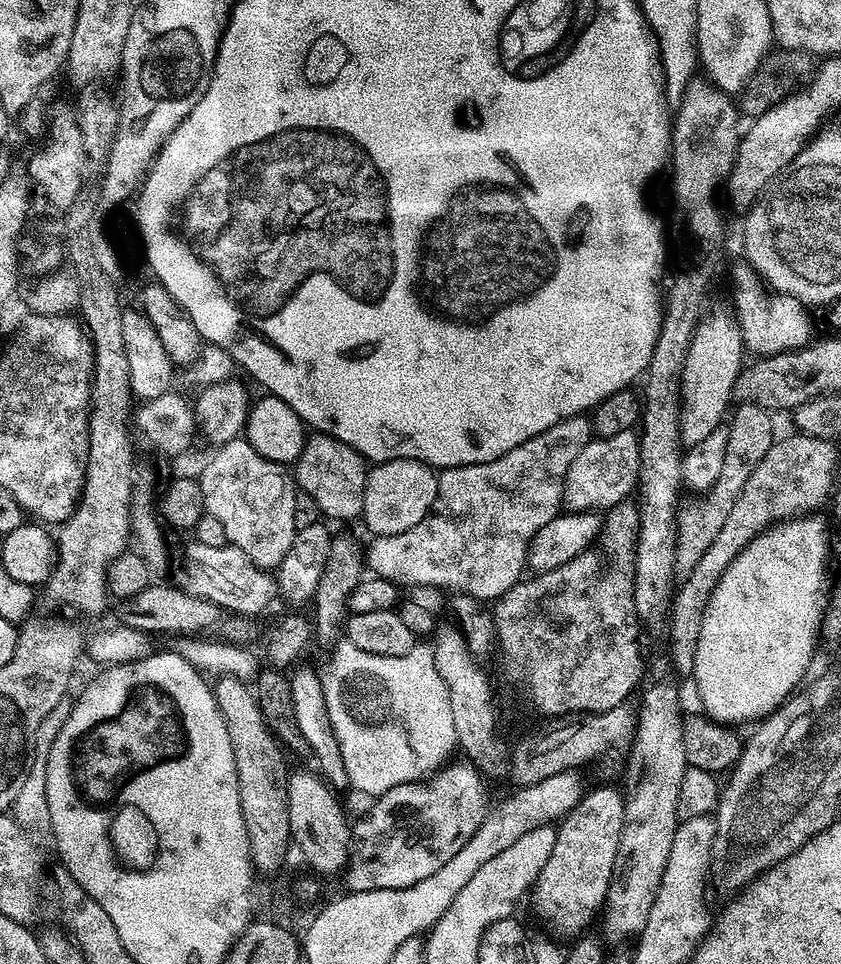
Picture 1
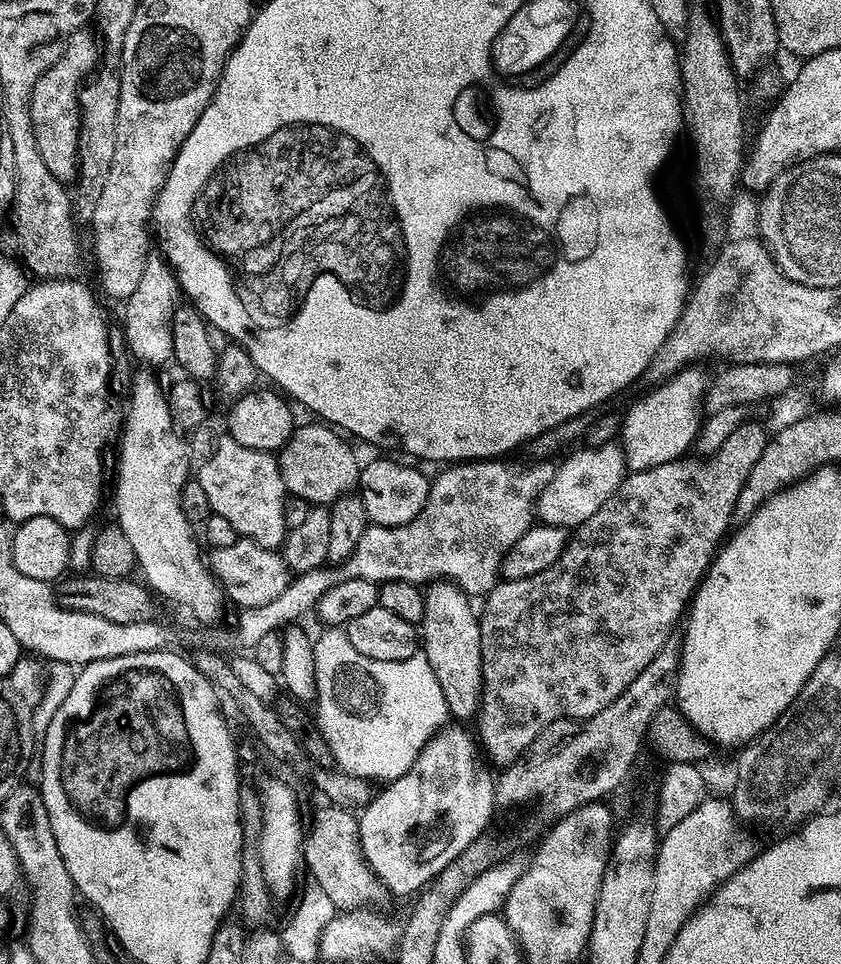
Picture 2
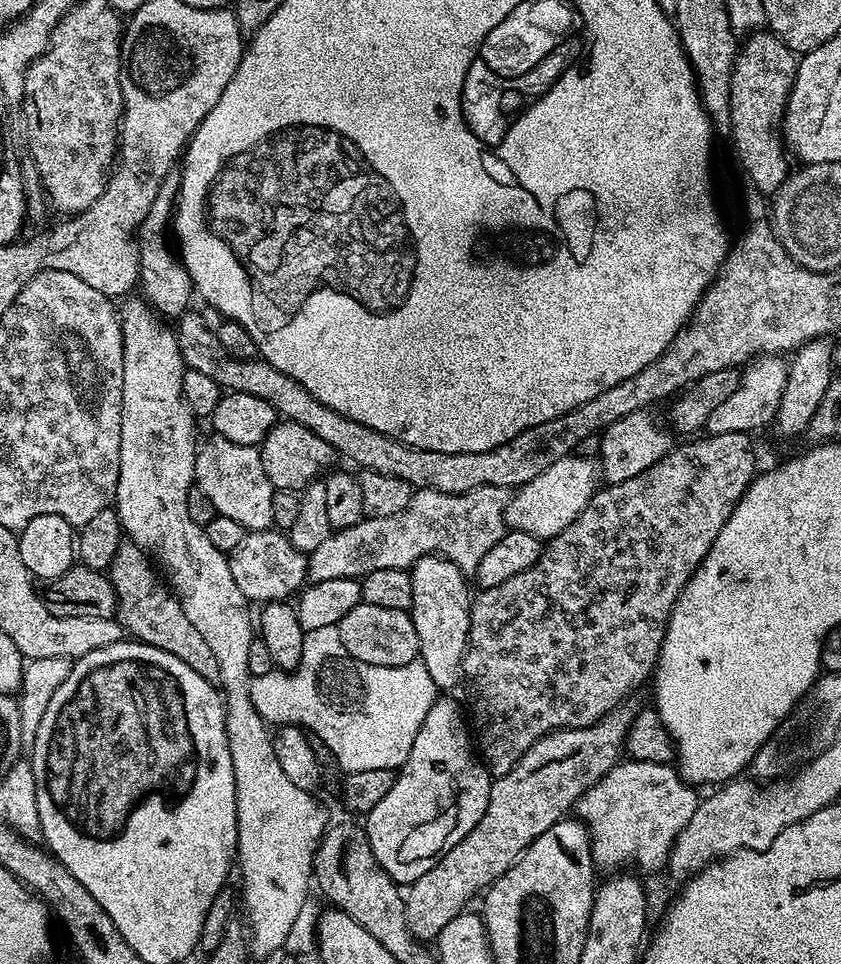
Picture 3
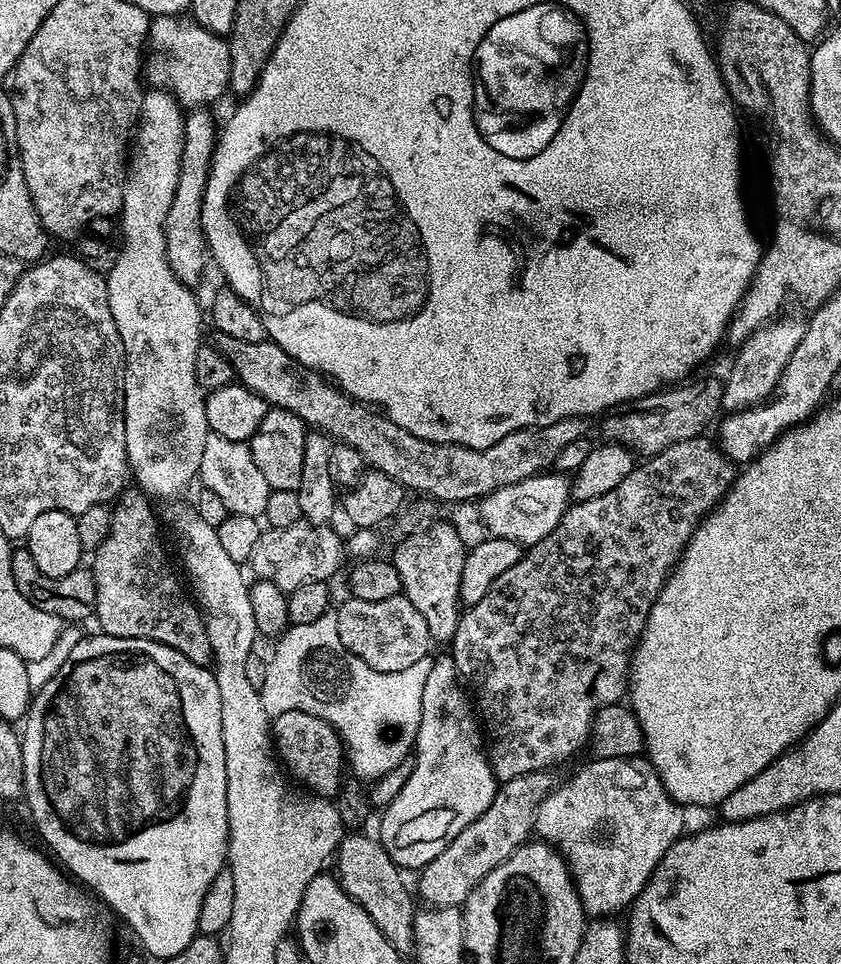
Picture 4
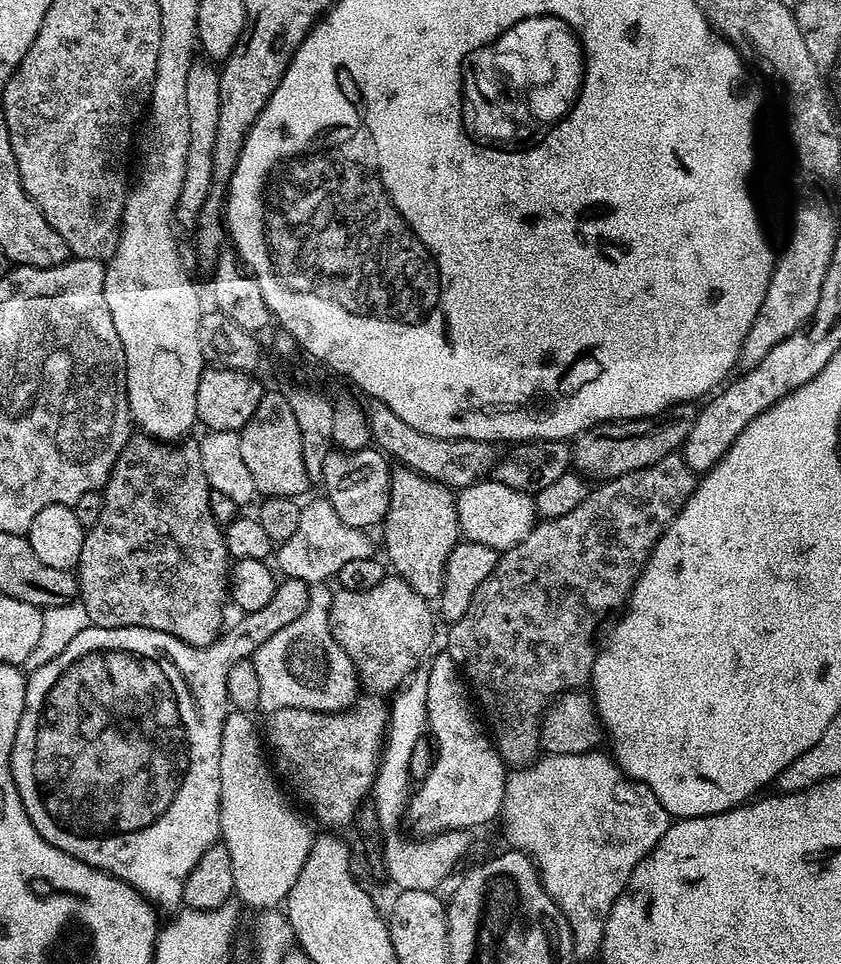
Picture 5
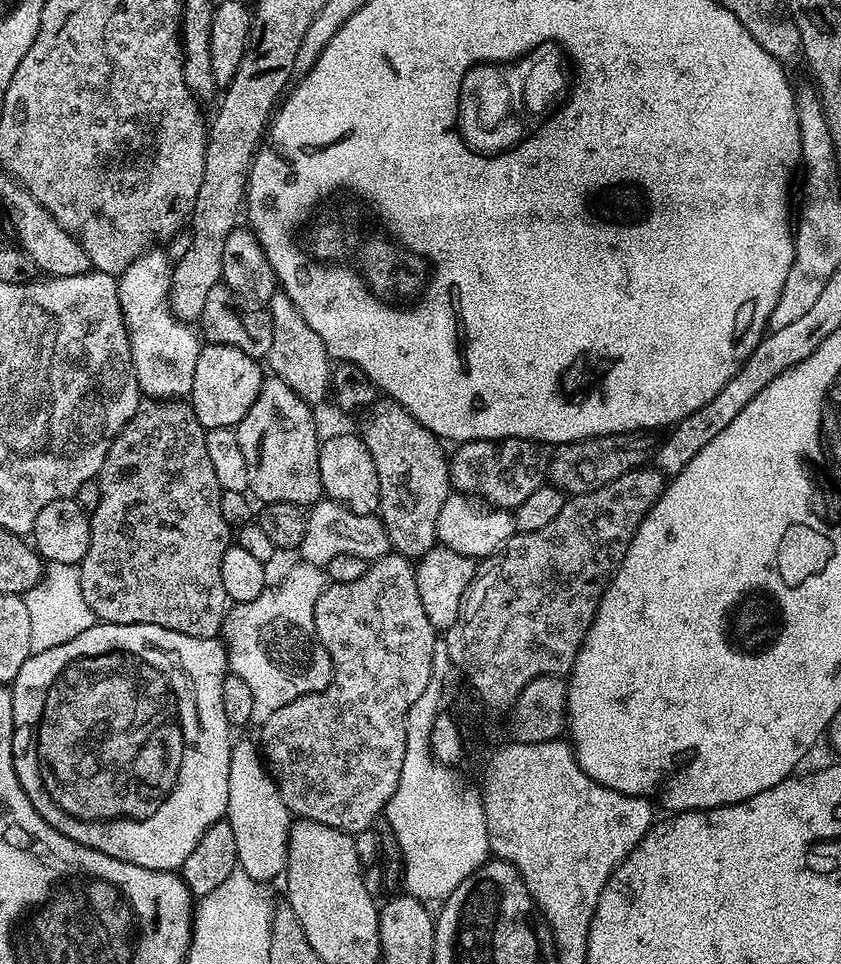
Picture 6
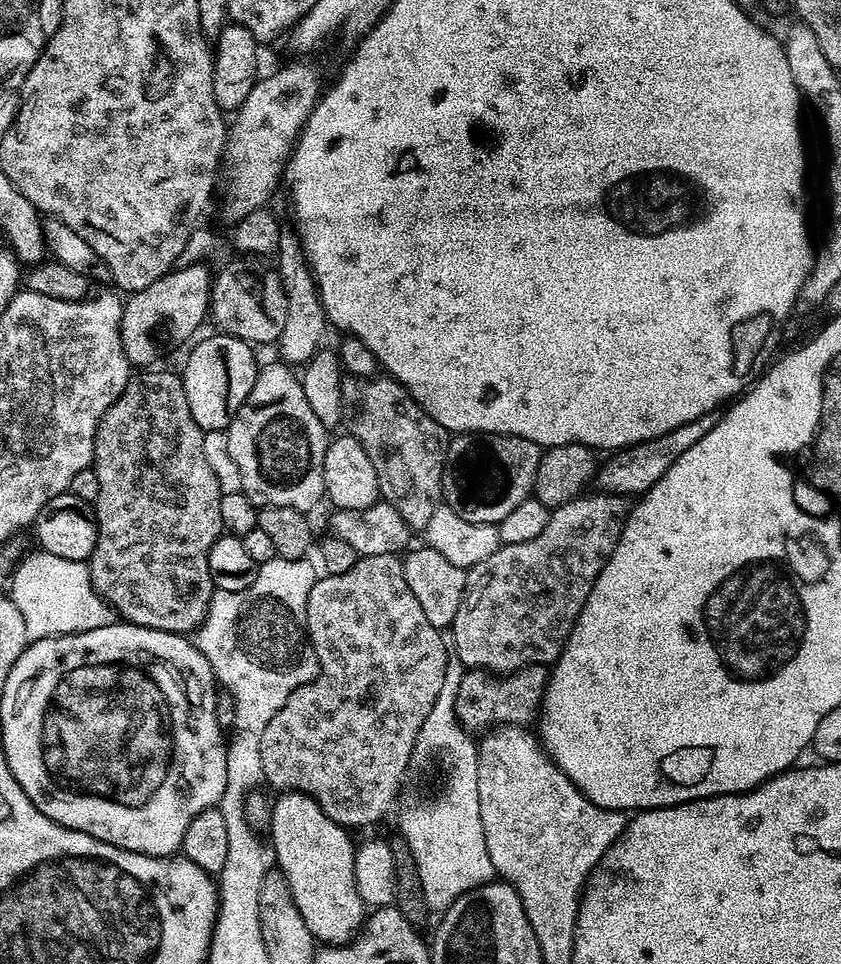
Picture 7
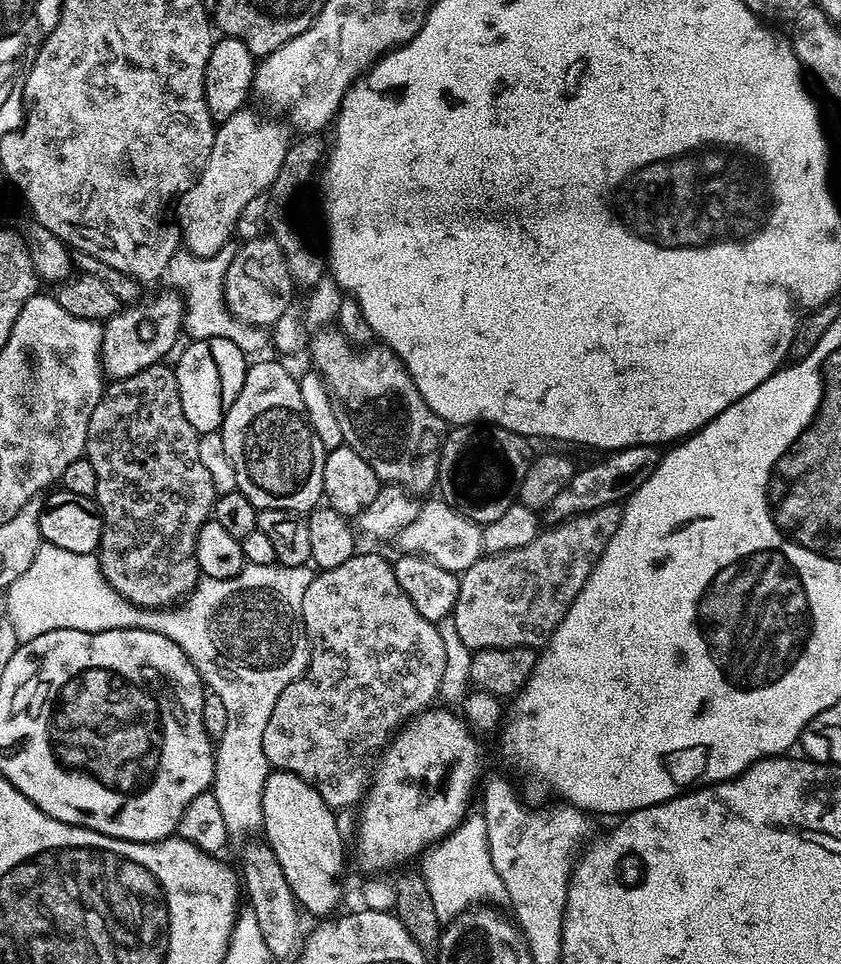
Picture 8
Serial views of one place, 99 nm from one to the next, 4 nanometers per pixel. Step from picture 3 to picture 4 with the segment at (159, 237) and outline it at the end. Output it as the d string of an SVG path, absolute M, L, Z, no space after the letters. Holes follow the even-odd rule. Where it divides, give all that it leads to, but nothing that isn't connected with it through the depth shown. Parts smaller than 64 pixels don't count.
M207 107L197 108L189 111L184 118L184 145L180 155L180 173L178 174L178 188L174 190L174 200L170 202L170 210L166 213L166 258L170 262L170 270L180 281L189 286L196 286L200 280L200 275L204 272L204 267L210 264L210 253L208 243L204 240L202 230L202 198L206 194L206 182L208 181L208 171L212 165L212 155L218 143L218 120L211 116Z

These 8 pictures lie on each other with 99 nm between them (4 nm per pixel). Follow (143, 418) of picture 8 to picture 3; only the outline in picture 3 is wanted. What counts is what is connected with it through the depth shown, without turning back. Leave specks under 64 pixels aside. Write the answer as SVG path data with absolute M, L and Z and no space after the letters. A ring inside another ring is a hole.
M131 542L121 544L106 575L118 597L115 618L125 633L131 634L141 644L149 644L158 650L166 650L166 654L174 654L174 658L186 662L194 674L202 674L206 682L219 685L220 667L218 658L214 658L214 650L210 650L210 642L206 642L206 638L198 634L194 622L186 618L186 610L182 610L180 601L158 575L148 553Z

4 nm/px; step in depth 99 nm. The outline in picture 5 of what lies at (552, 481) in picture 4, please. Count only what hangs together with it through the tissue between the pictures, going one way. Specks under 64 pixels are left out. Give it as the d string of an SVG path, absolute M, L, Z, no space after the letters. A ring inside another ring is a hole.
M485 478L459 489L456 492L456 509L463 539L490 546L497 554L518 546L518 542L522 542L522 538L526 538L538 523L535 499L527 492L502 486L502 482L495 478Z

